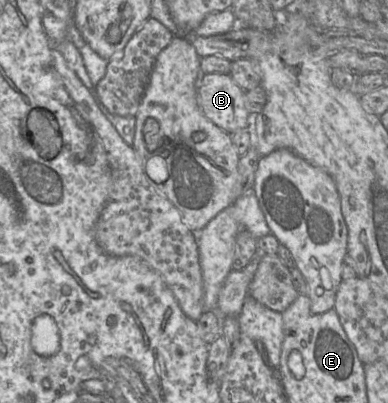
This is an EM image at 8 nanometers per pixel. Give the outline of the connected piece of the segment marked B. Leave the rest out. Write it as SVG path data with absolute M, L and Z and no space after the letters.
M206 73L199 78L197 101L204 116L229 134L249 127L245 91L229 74Z

